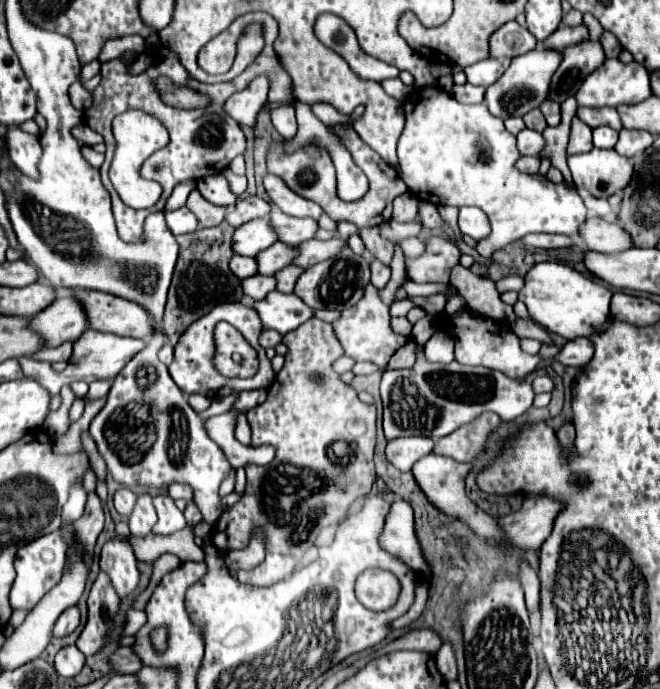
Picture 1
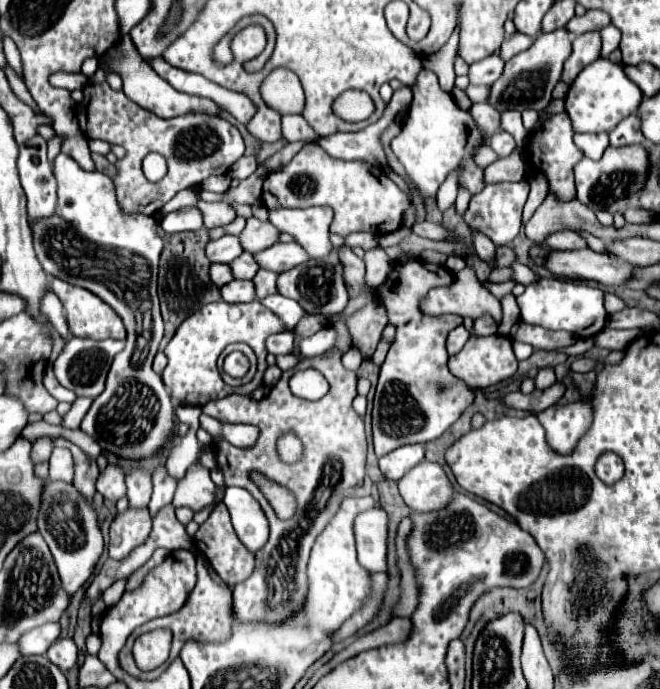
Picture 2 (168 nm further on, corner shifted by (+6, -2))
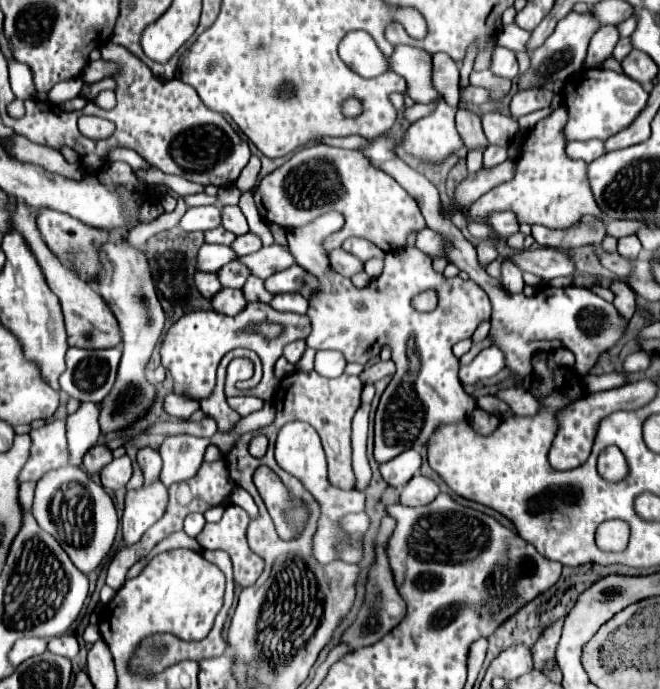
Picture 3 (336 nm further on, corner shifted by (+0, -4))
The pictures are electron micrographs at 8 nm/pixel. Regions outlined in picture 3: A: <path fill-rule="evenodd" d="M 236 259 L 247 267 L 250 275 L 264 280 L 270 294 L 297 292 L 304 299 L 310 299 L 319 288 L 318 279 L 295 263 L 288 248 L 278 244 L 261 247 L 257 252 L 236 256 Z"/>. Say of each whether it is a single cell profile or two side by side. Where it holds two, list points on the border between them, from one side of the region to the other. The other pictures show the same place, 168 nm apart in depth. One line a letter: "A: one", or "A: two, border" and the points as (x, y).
A: two, border (295, 263), (269, 275), (264, 280)

